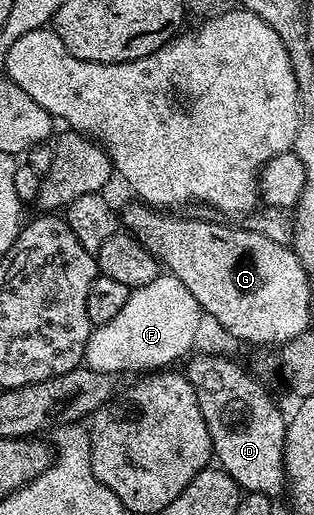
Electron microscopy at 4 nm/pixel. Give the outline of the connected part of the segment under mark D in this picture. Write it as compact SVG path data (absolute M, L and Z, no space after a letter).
M195 355L186 360L185 374L197 393L197 401L201 405L201 413L205 417L205 425L209 429L211 450L214 458L219 459L218 466L244 492L265 493L272 497L284 494L288 486L287 470L283 464L283 450L285 449L285 433L287 419L285 411L271 400L271 395L250 375L242 371L231 359L223 355Z

